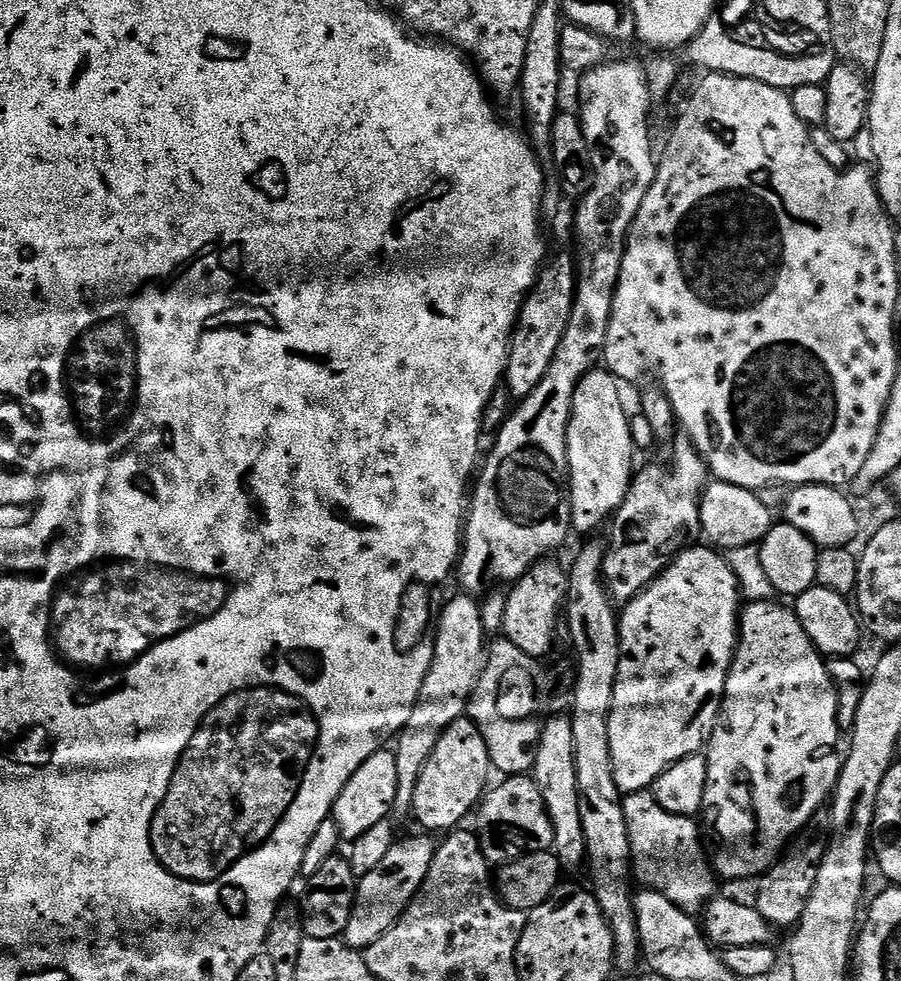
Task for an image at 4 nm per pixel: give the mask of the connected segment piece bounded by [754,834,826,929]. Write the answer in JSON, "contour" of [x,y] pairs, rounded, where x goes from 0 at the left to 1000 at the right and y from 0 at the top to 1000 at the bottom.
{"contour":[[[892,850],[885,851],[881,859],[873,865],[875,873],[873,869],[867,872],[861,880],[838,898],[839,917],[837,916],[837,924],[841,928],[841,932],[846,932],[846,936],[850,936],[852,942],[862,947],[875,945],[878,947],[887,942],[895,919],[903,907],[906,886],[910,884],[916,863],[913,855],[911,857],[896,856]]]}

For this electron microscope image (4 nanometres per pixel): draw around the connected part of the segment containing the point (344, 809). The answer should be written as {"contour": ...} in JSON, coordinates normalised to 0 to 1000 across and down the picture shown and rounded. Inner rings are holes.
{"contour":[[[418,765],[411,769],[393,785],[370,818],[366,836],[367,839],[373,839],[374,846],[372,845],[372,847],[378,857],[390,858],[402,854],[402,850],[406,850],[406,846],[411,846],[411,842],[420,842],[420,838],[432,835],[433,829],[436,827],[442,809],[442,777],[438,766],[426,766]]]}

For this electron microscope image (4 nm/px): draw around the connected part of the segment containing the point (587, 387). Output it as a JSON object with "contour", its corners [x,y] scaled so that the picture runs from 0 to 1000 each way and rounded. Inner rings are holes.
{"contour":[[[663,373],[644,386],[635,407],[635,424],[630,427],[630,499],[635,512],[635,538],[644,542],[657,542],[674,531],[690,516],[697,497],[701,493],[701,452],[699,420],[693,417],[688,405],[689,388],[678,379]]]}

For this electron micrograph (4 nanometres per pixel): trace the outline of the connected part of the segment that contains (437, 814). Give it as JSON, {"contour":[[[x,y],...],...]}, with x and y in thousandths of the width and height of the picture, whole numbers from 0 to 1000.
{"contour":[[[518,729],[509,730],[494,741],[493,746],[488,747],[479,768],[473,773],[473,777],[464,789],[463,797],[459,801],[456,831],[458,833],[462,832],[463,838],[468,843],[476,844],[476,846],[471,845],[476,849],[488,848],[487,850],[493,850],[507,842],[514,841],[511,839],[518,834],[519,827],[523,824],[525,827],[532,821],[539,804],[543,802],[542,787],[544,788],[545,783],[546,778],[542,772],[539,756],[535,752],[531,740],[526,740],[526,736],[519,733]]]}

